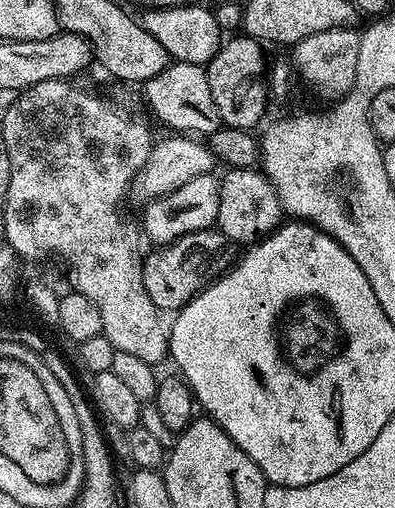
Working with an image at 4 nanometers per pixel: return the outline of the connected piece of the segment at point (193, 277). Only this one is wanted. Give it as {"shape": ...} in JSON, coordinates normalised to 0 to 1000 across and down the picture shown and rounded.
{"shape":[[[547,447],[516,449],[484,461],[463,461],[430,480],[390,486],[387,498],[370,502],[357,516],[362,531],[362,571],[372,571],[382,594],[410,616],[438,618],[489,583],[496,583],[522,559],[549,549],[585,520],[585,504],[570,498],[575,474],[570,463]]]}

